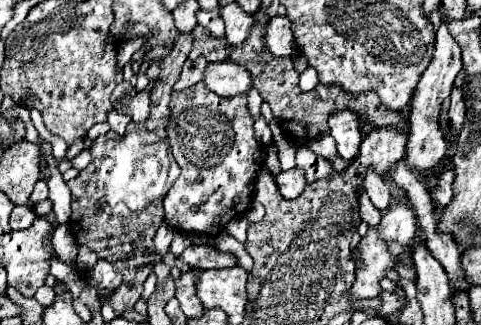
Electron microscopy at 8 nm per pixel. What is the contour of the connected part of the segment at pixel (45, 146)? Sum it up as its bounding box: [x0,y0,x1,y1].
[41,142,71,224]

